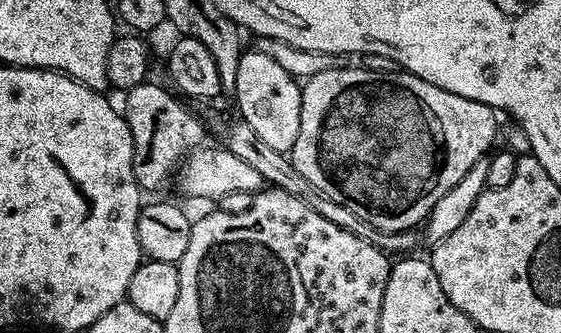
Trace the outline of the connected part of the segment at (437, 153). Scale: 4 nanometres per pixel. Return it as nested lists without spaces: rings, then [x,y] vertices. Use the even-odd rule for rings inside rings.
[[[342,66],[323,70],[323,74],[304,81],[299,138],[295,138],[291,159],[295,170],[299,170],[315,190],[327,194],[327,198],[339,202],[339,206],[347,206],[351,214],[377,231],[416,229],[428,217],[435,202],[494,147],[497,119],[498,113],[483,102],[451,94],[451,90],[423,82],[423,78],[410,72],[376,72],[364,66]]]

